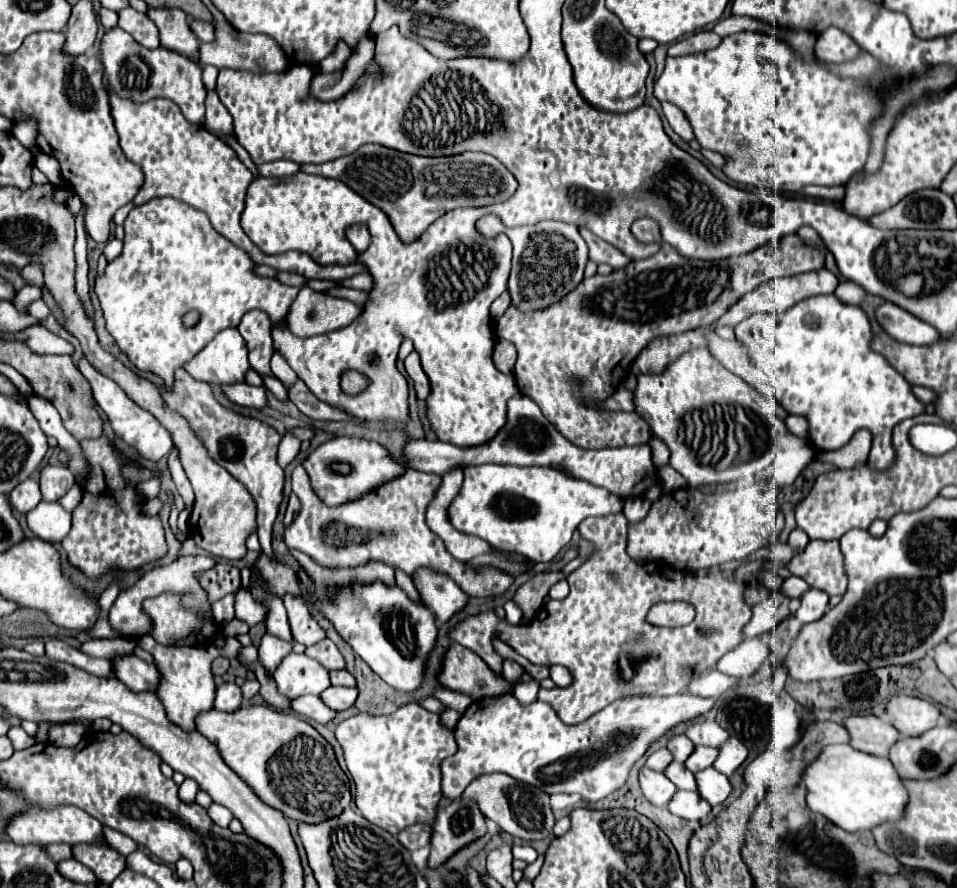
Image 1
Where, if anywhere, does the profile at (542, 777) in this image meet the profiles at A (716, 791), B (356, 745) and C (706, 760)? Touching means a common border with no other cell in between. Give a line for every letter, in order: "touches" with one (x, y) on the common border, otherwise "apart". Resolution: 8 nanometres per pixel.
A: apart
B: touches (444, 760)
C: apart

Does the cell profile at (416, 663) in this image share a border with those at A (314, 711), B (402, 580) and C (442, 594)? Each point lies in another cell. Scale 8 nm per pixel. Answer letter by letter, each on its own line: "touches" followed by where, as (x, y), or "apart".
A: apart
B: touches (408, 596)
C: touches (432, 612)

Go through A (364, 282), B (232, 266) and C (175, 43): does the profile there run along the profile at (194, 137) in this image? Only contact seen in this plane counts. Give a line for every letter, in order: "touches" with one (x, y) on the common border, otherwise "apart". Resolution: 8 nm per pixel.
A: touches (354, 276)
B: touches (207, 218)
C: apart

